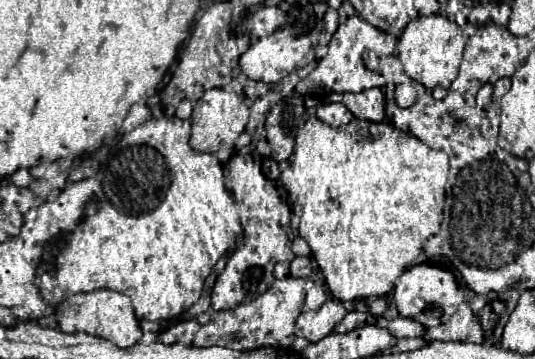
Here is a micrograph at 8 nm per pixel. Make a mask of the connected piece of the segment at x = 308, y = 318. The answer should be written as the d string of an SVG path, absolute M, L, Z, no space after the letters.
M326 300L320 310L300 314L300 318L298 318L298 334L306 342L318 342L326 334L330 334L336 324L340 324L340 320L344 318L346 312L348 310L344 308L342 302Z

